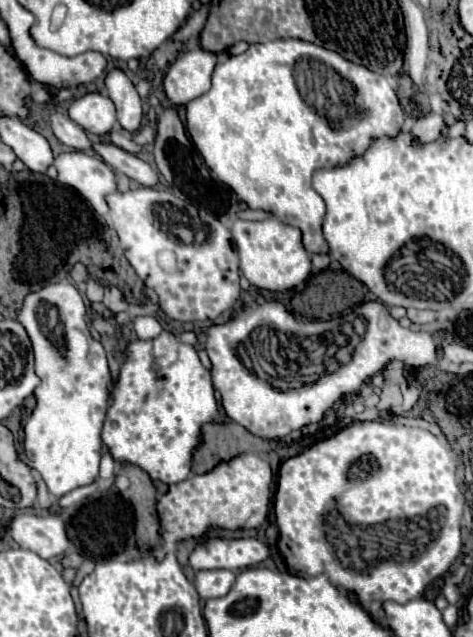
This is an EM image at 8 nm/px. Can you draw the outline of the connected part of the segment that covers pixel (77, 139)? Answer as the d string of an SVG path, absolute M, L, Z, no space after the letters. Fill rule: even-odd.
M55 111L49 115L47 121L49 121L49 127L55 133L55 137L59 141L63 141L65 145L69 145L77 151L89 151L91 149L91 141L85 135L85 131L79 125L75 125L65 113Z

